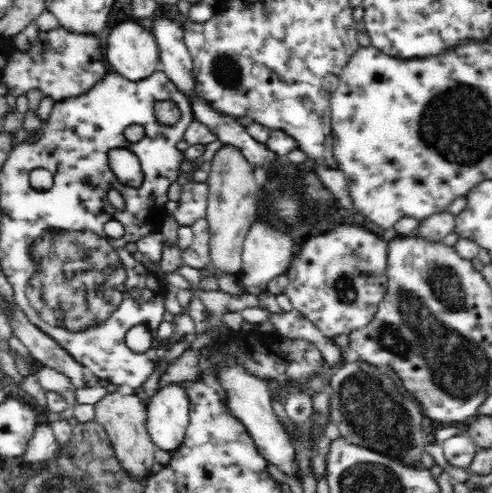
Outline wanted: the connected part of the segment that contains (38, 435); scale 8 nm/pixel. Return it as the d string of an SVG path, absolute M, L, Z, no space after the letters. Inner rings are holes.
M48 421L40 422L40 426L36 426L31 439L28 450L23 455L27 466L32 467L34 464L46 462L59 453L60 445Z

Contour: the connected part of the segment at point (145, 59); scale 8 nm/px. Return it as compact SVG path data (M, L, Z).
M124 22L113 27L104 48L108 68L128 80L146 78L160 68L154 35L137 23Z

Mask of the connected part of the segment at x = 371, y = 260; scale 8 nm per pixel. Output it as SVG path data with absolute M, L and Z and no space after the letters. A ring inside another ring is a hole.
M340 224L328 234L308 240L290 258L285 295L293 308L326 337L350 335L375 318L387 286L387 240L358 224Z

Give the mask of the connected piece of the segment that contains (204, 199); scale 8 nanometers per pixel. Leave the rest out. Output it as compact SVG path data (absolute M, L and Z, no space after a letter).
M193 180L182 184L173 217L182 226L192 226L207 215L209 188L207 181Z

